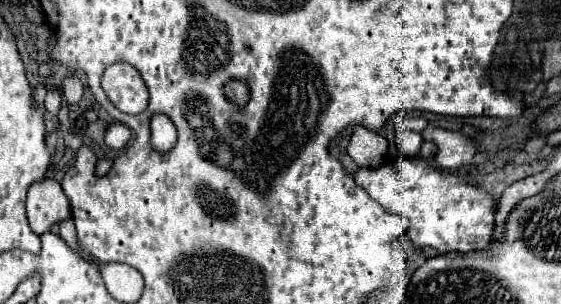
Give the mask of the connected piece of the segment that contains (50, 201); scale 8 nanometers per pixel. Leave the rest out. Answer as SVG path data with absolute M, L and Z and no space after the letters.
M57 180L35 182L27 194L27 218L35 234L45 234L59 220L71 218L69 200Z

